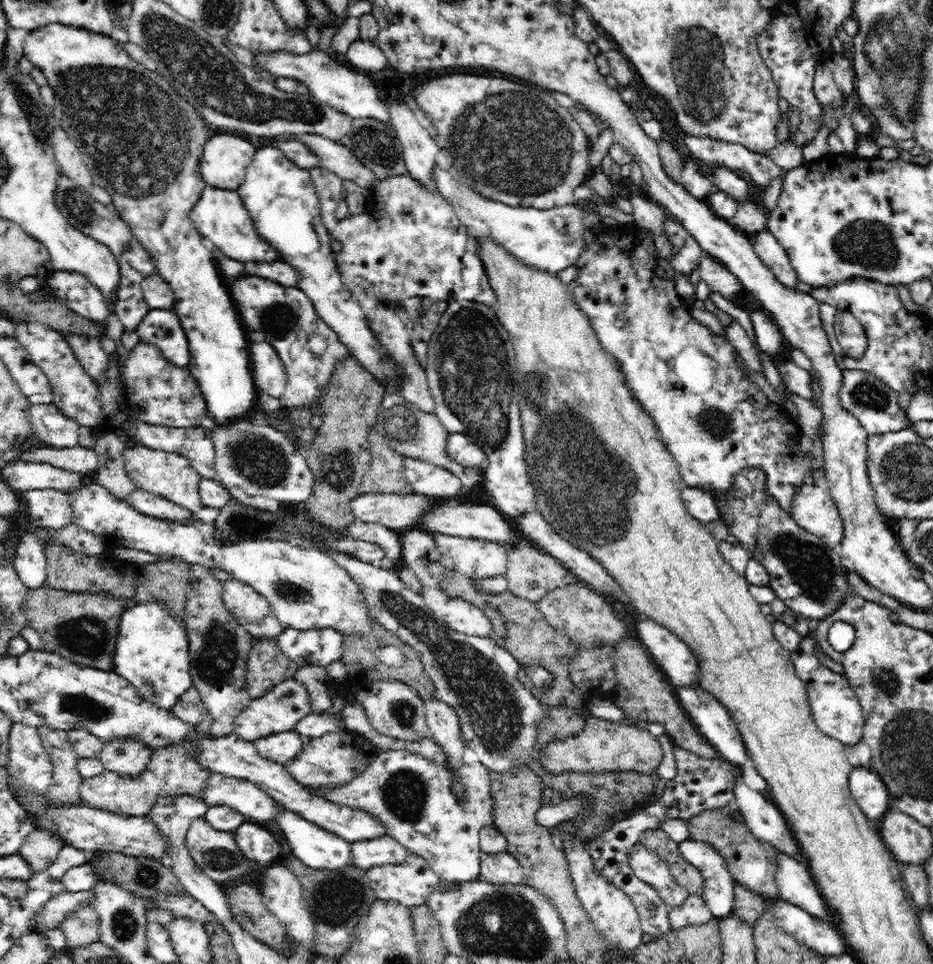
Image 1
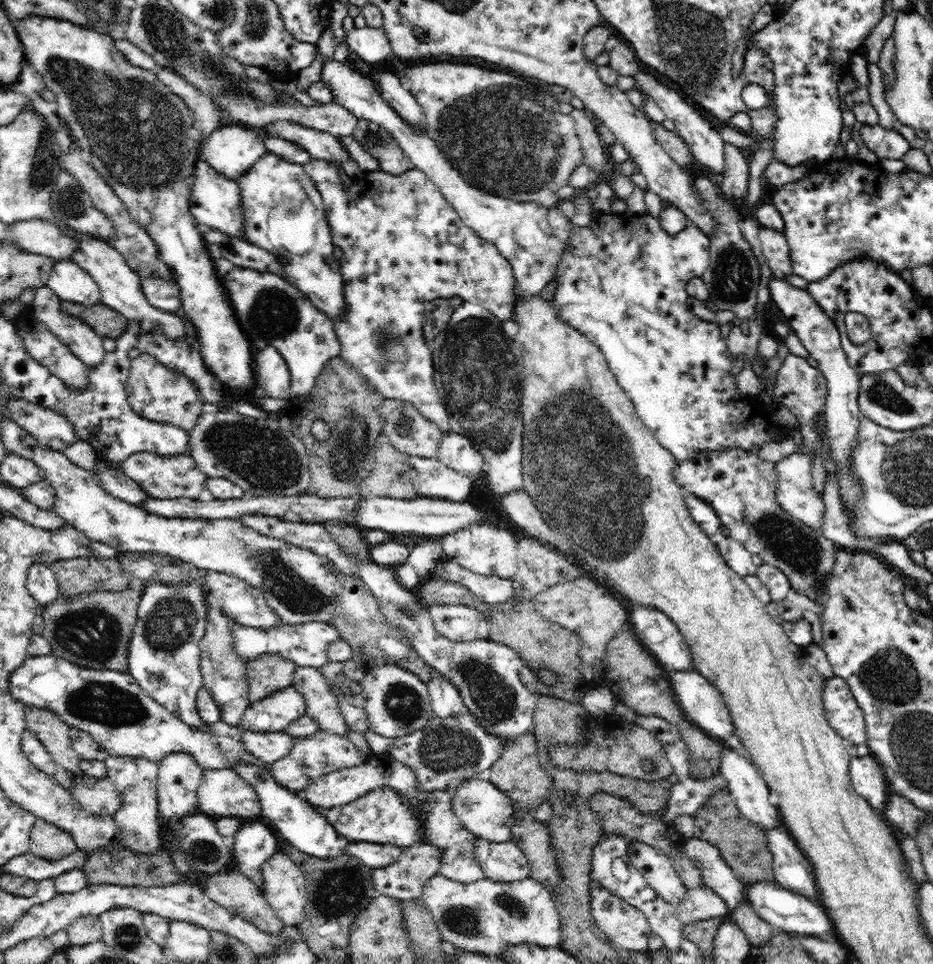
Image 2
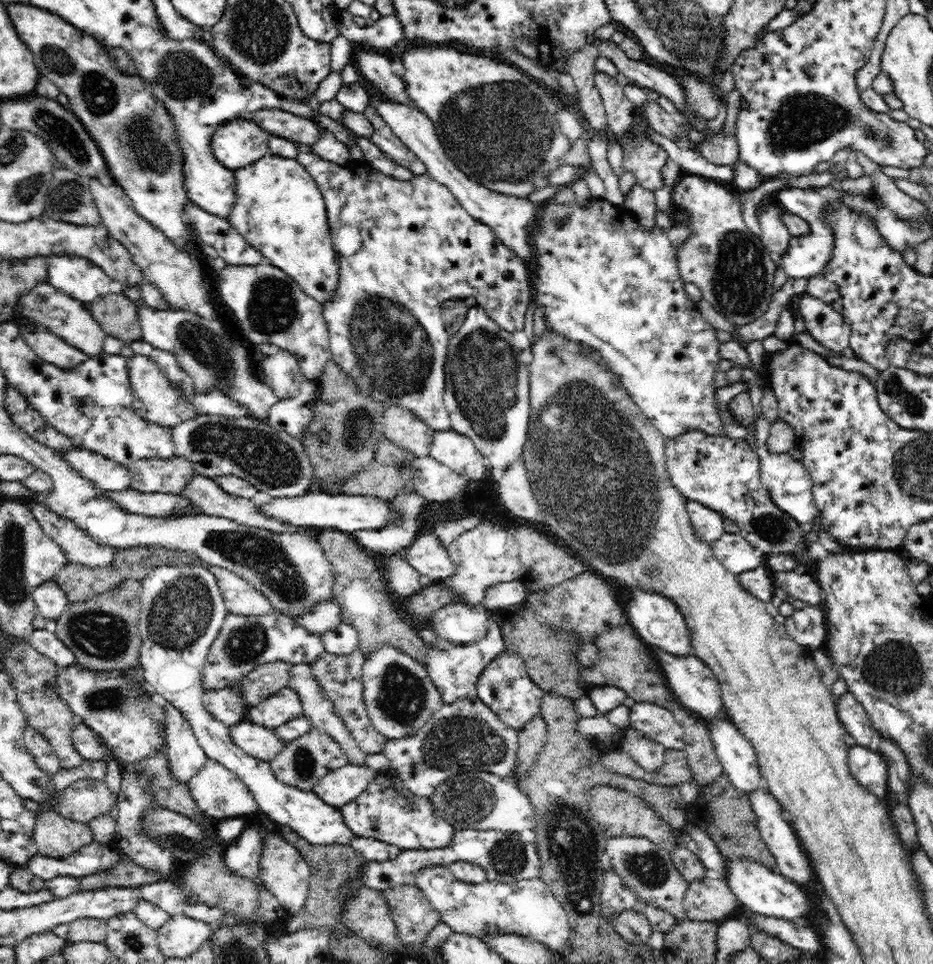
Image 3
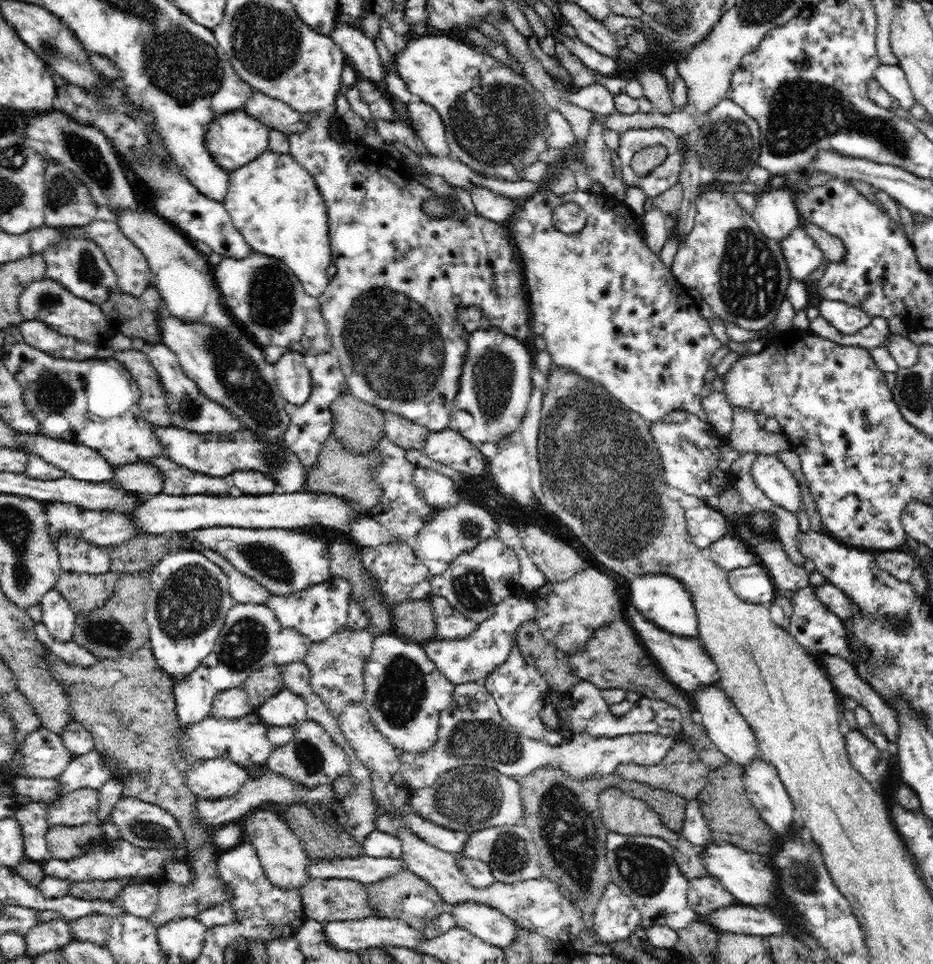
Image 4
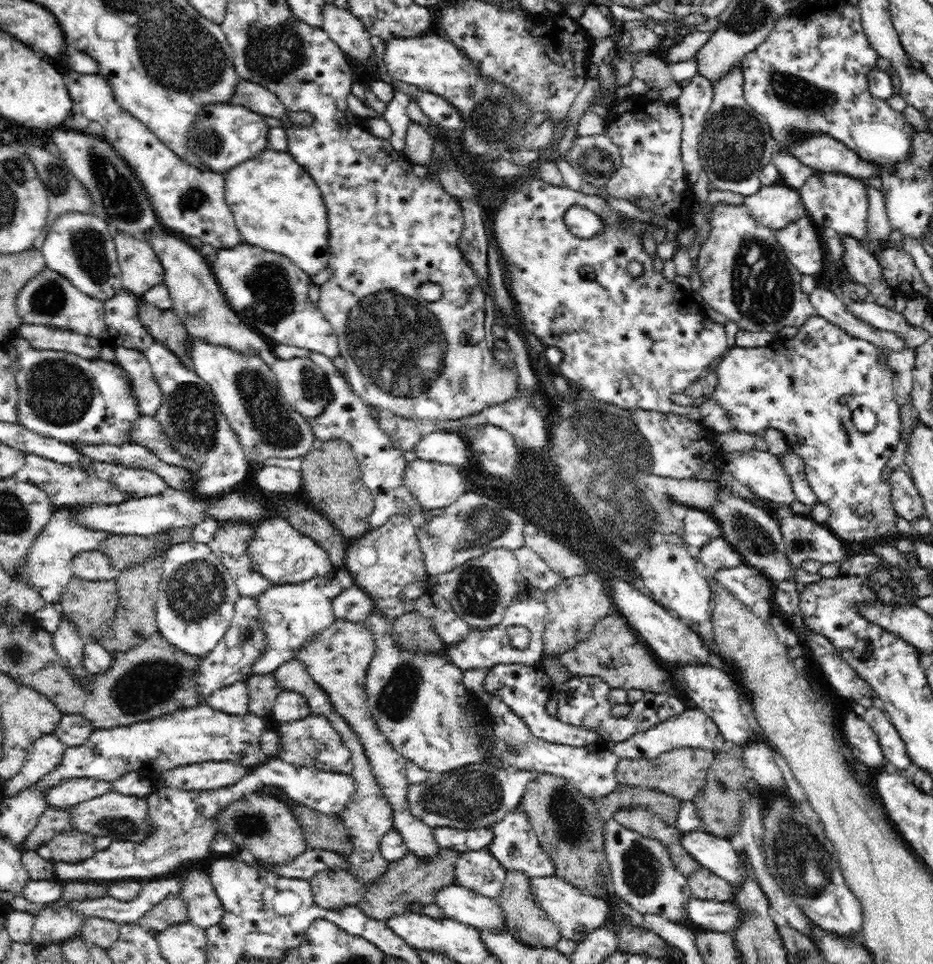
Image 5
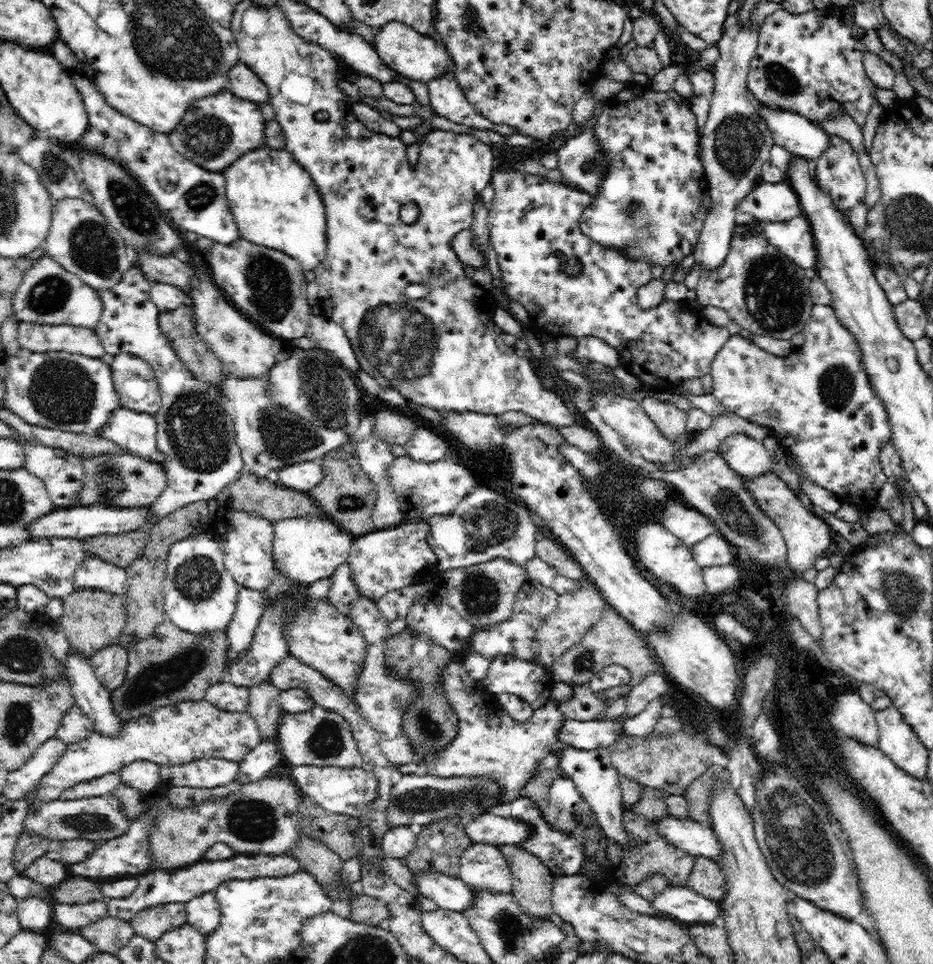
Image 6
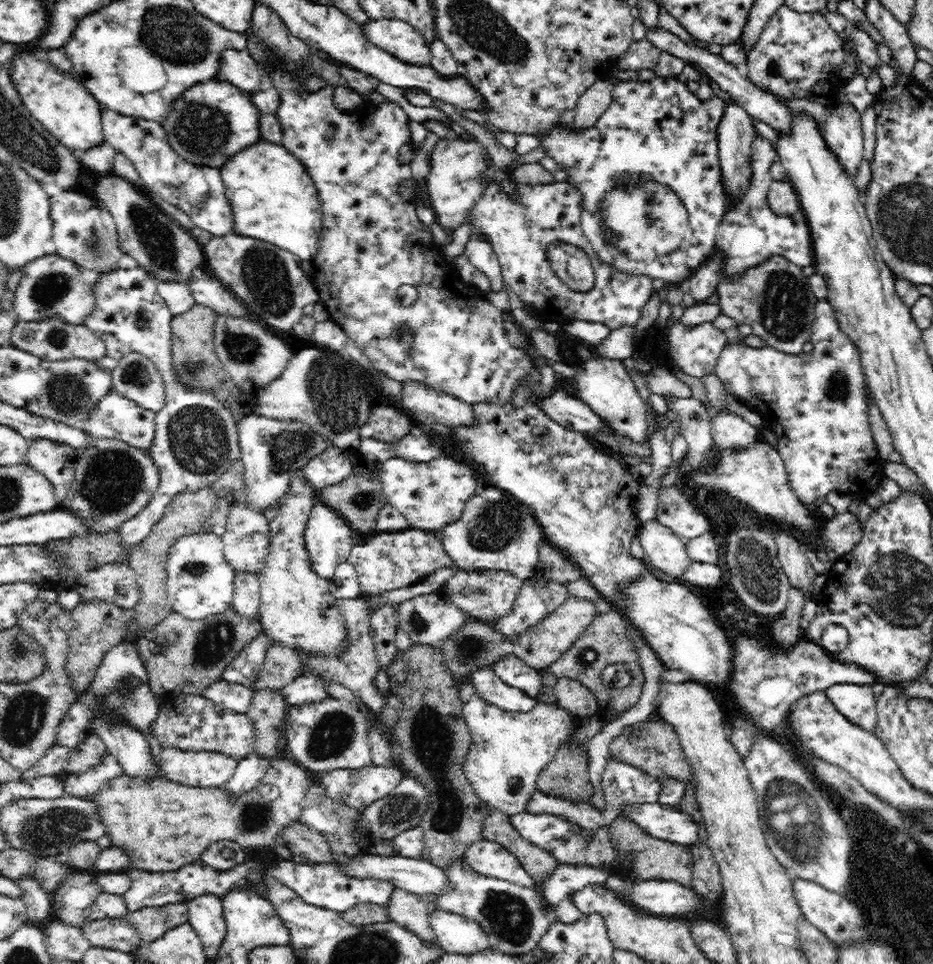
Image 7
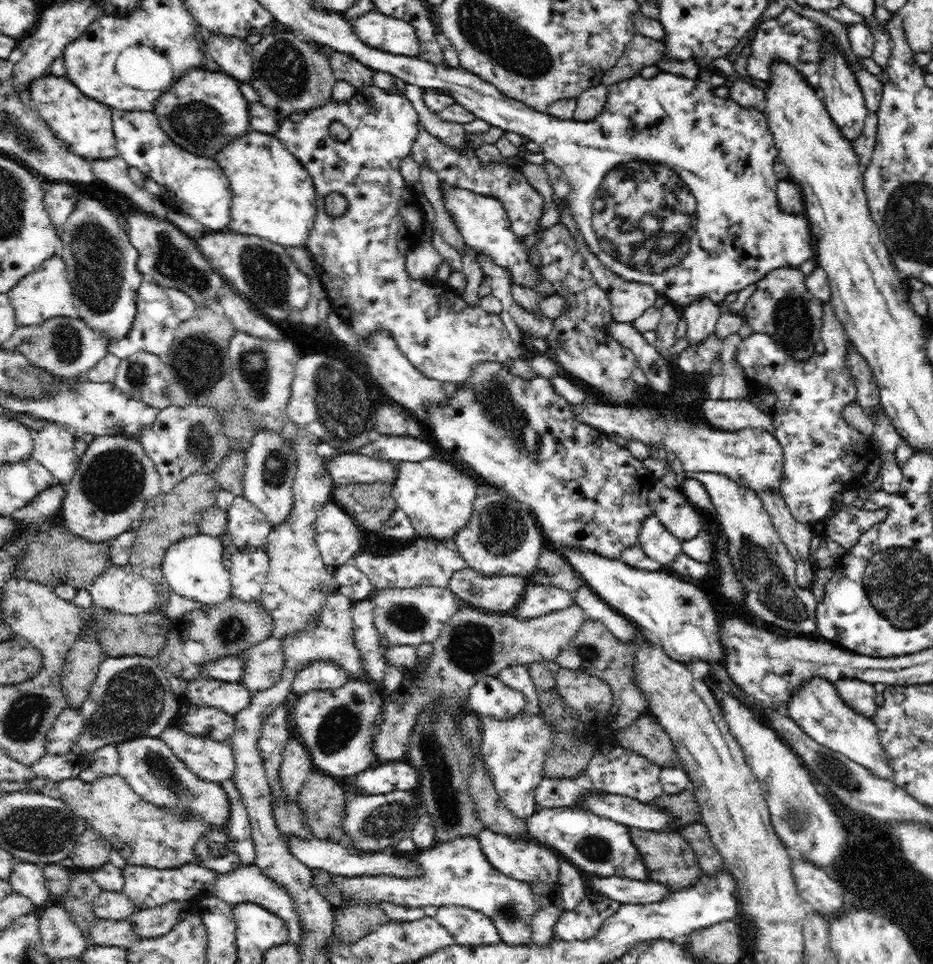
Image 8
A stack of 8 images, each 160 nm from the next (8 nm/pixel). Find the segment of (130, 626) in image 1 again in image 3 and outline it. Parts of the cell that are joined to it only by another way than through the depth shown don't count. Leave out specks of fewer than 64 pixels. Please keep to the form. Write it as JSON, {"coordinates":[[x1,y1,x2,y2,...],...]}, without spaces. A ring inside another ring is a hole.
{"coordinates":[[165,565,141,576,139,667,155,694,172,703,193,728,207,757,235,772,254,795,260,811,290,826,310,844,347,844,355,834,348,829,342,807,330,805,313,791,304,791,276,778,269,762,248,756,229,738,229,725,216,720,203,705,202,672,211,644,220,634,228,613,223,590,210,569,200,565]]}

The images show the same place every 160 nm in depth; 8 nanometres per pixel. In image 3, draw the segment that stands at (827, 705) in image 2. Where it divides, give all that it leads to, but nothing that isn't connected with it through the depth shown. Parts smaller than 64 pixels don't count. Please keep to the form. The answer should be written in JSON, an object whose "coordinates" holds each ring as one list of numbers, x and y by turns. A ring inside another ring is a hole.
{"coordinates":[[849,691,836,698,835,707,845,731,852,735,852,738,856,738,858,745,870,746,875,731,867,709]]}

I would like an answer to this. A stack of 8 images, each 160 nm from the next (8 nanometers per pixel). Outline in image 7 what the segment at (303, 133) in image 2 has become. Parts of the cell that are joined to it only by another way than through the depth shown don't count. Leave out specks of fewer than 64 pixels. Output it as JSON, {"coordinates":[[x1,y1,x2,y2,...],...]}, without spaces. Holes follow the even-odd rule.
{"coordinates":[[222,49,219,64,219,78,222,80,240,88,244,94,260,91,263,73,247,49]]}

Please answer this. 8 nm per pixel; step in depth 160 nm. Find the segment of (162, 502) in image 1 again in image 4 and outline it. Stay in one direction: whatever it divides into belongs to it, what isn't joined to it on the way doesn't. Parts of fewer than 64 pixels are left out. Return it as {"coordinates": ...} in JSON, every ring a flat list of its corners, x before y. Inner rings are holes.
{"coordinates":[[18,432,18,441,21,447,26,447,29,454,38,455,42,460,66,471,70,477,90,482,111,482,114,465,111,465,97,450,85,447,82,444,72,444,66,440,56,439,40,434]]}

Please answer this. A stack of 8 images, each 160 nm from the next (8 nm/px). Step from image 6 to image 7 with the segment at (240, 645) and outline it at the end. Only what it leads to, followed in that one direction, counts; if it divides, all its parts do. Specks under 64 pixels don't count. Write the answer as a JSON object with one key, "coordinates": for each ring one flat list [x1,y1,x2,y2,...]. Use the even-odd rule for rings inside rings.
{"coordinates":[[250,573,235,574,233,608,236,613,248,619,259,619,260,580]]}

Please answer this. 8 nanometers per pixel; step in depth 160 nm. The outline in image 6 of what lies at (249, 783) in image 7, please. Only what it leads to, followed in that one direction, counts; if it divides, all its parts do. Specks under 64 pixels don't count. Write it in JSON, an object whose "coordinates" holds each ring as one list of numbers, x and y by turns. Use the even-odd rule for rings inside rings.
{"coordinates":[[276,740,261,742,254,747,242,762,238,763,238,776,236,780,242,784,259,781,270,775,270,770,274,770,277,764,284,760,278,749]]}

